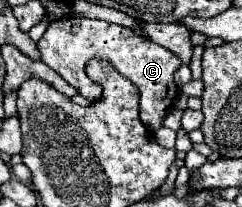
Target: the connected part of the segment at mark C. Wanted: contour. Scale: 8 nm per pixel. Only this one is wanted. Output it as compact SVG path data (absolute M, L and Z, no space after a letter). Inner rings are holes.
M64 17L48 25L46 33L38 41L38 49L40 49L42 61L48 67L60 73L70 85L80 89L80 95L92 101L98 101L102 97L102 85L92 81L86 75L86 63L90 59L108 61L118 73L122 73L138 87L140 99L142 99L142 123L150 131L162 125L162 117L166 109L172 107L176 101L178 87L174 83L174 73L182 65L182 59L178 59L178 55L170 55L166 47L136 35L128 27L108 23L108 21L98 21L98 19L86 19L86 17Z

